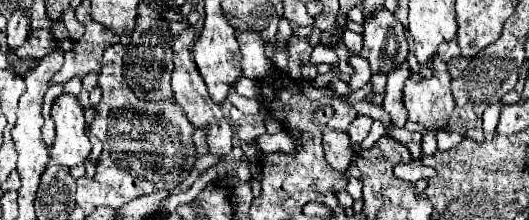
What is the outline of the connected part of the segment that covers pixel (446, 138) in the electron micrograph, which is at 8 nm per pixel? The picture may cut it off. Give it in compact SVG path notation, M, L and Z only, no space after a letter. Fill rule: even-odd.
M440 130L440 132L436 132L436 140L438 140L438 150L450 150L462 142L462 136L452 134L448 130Z

